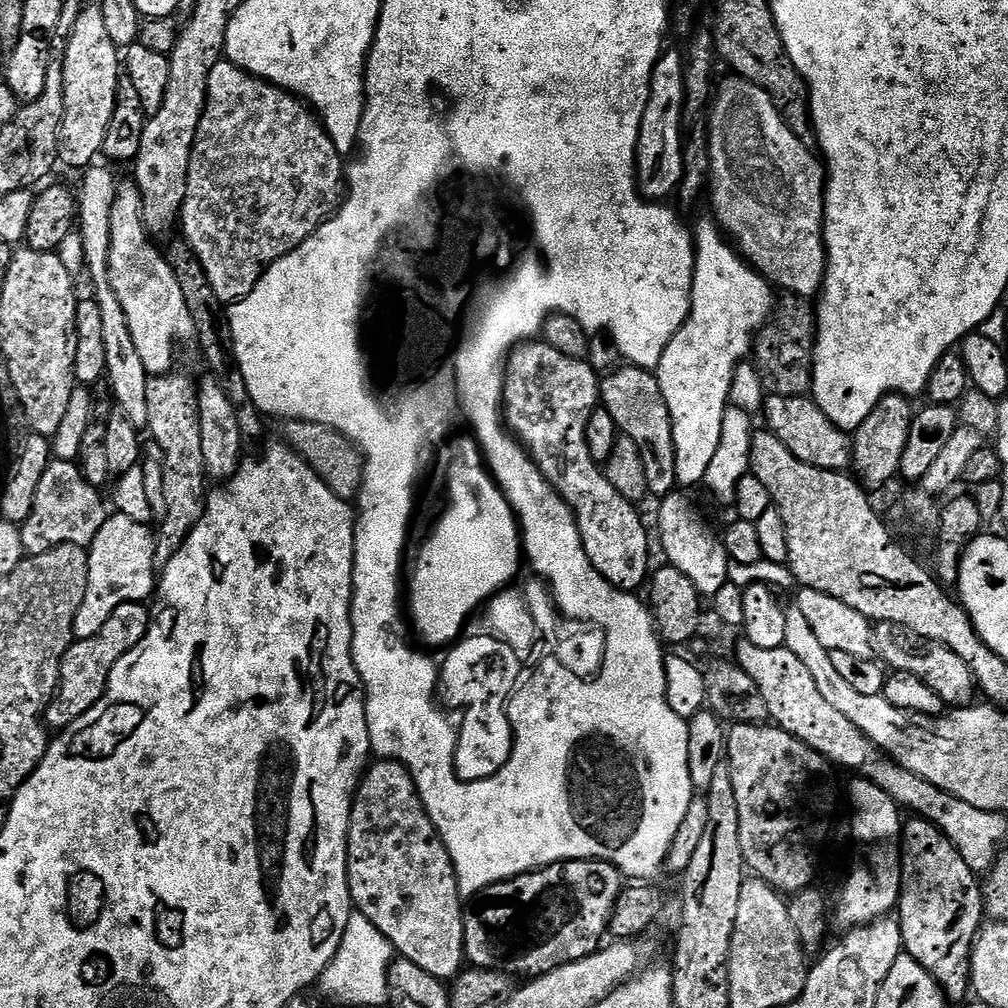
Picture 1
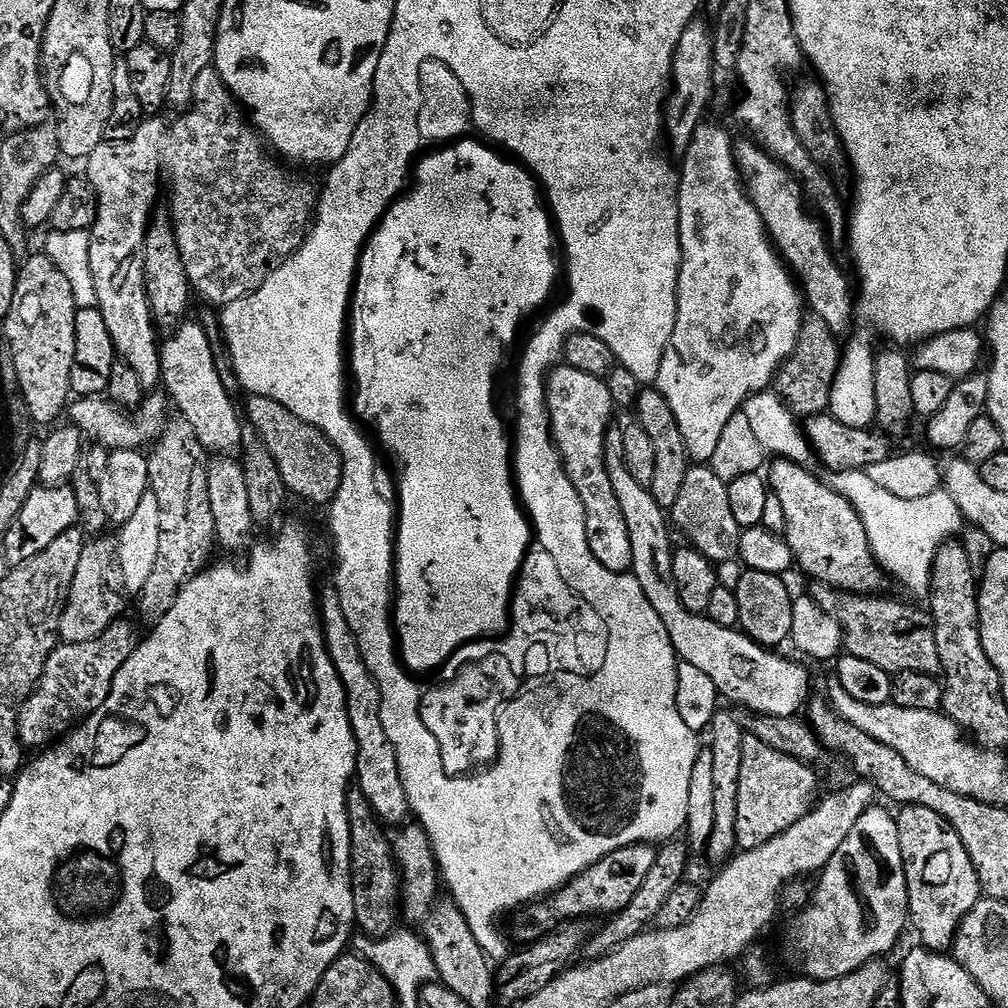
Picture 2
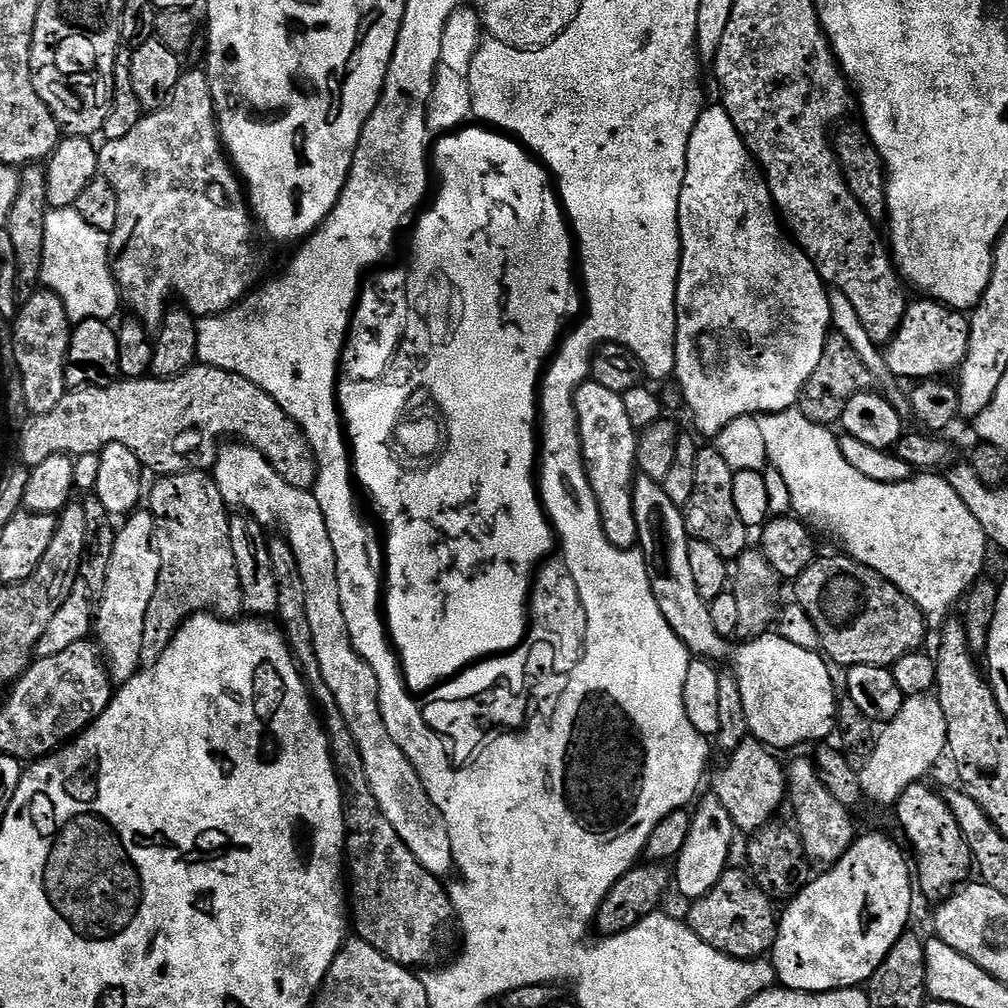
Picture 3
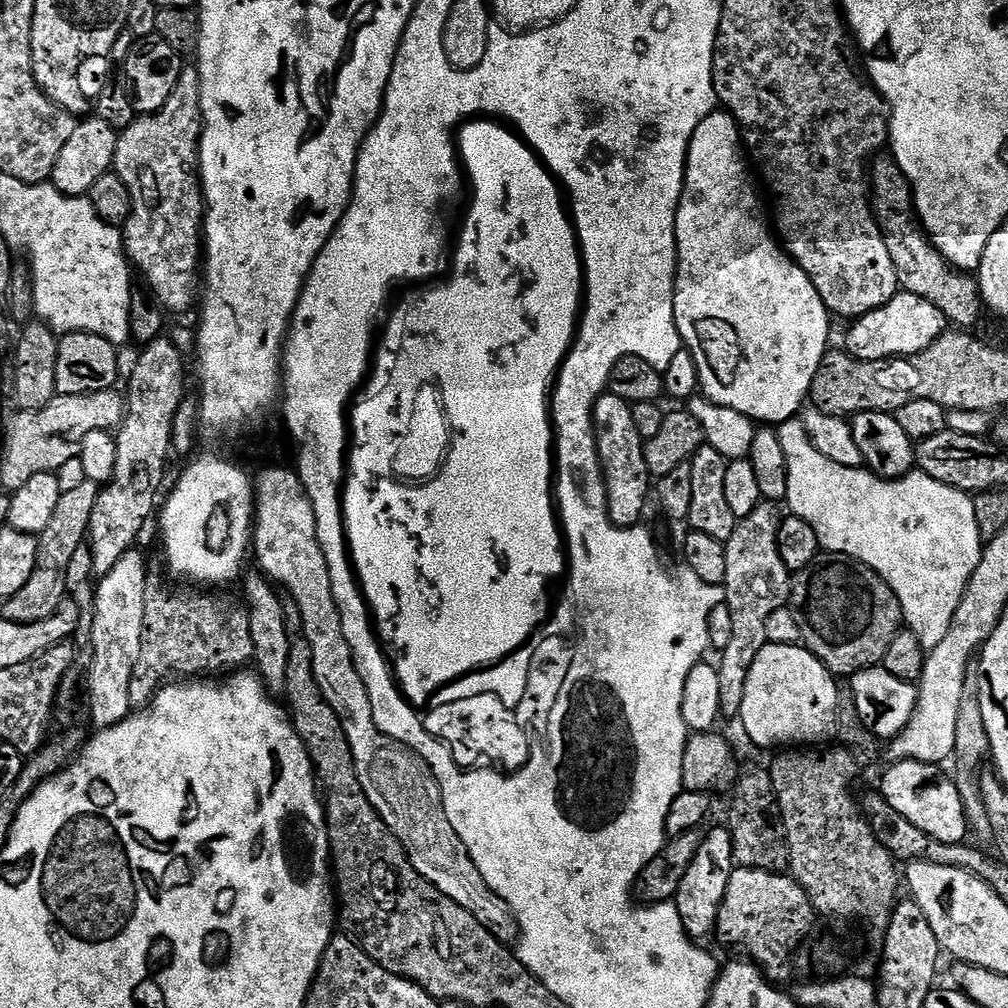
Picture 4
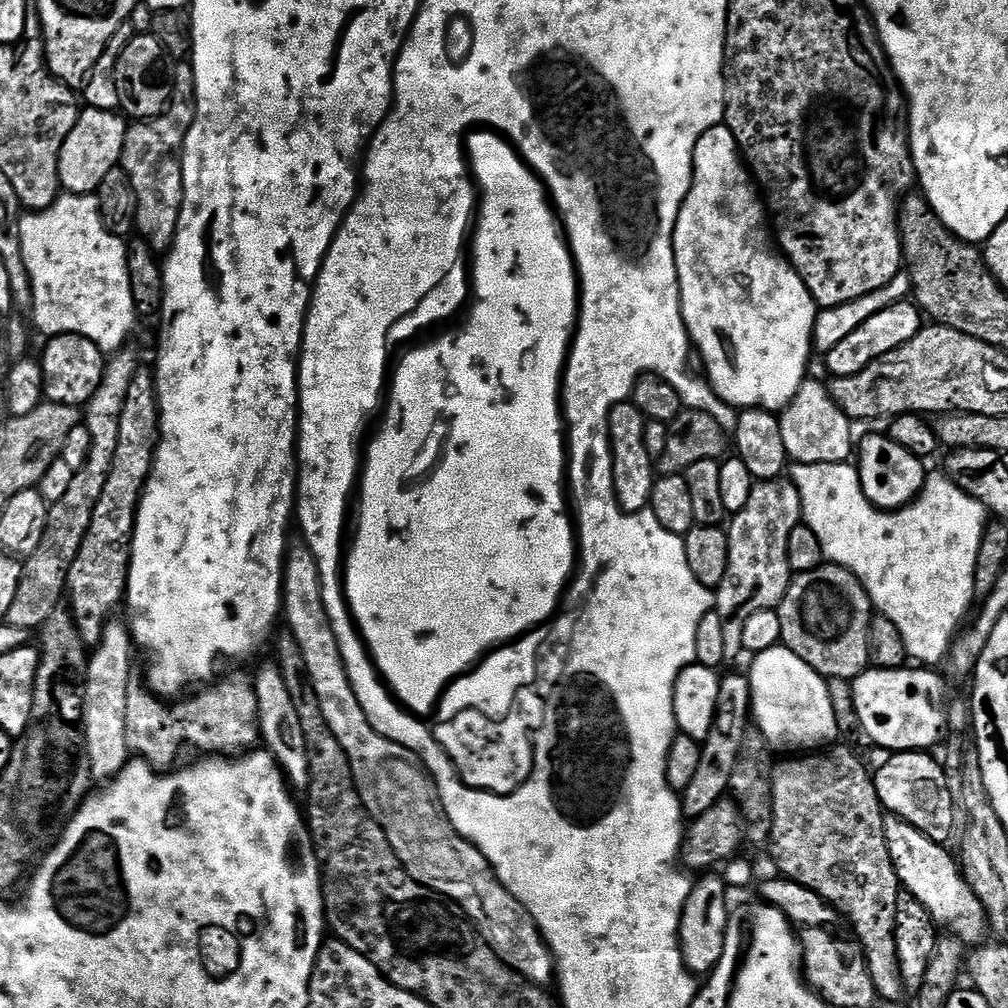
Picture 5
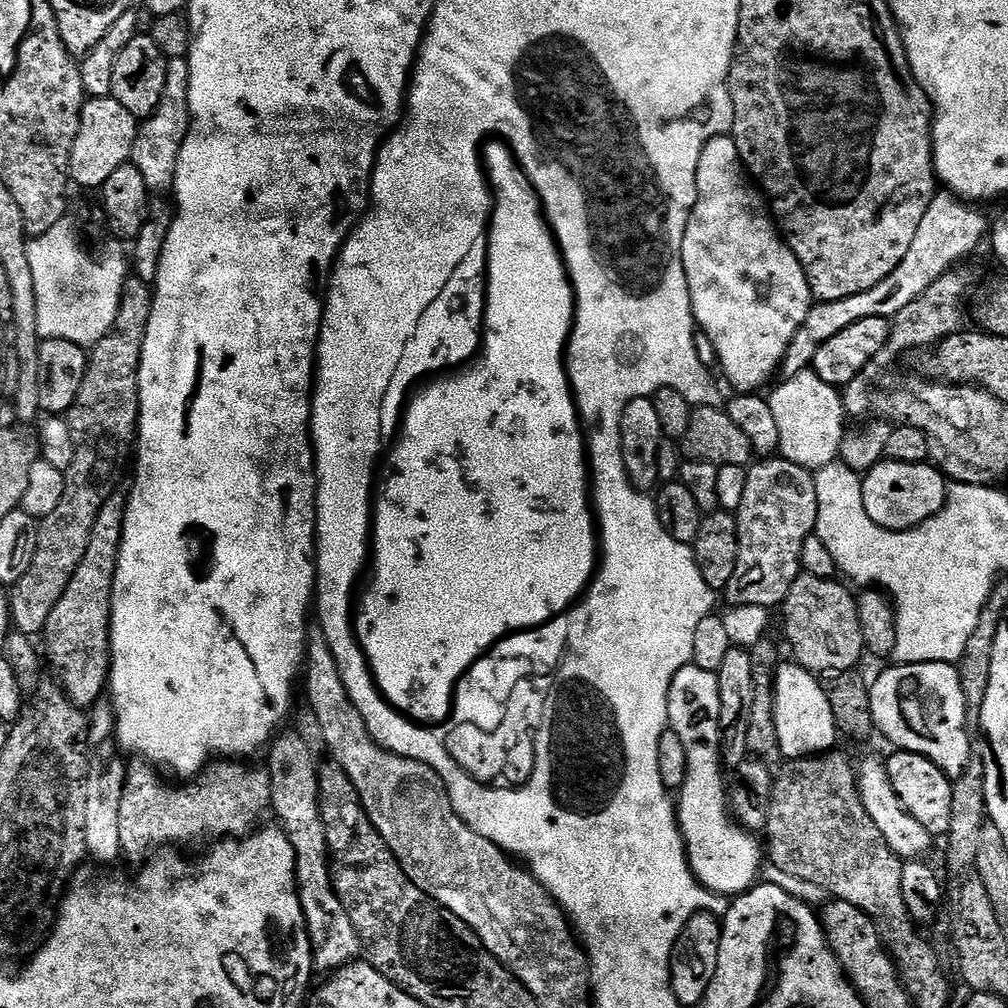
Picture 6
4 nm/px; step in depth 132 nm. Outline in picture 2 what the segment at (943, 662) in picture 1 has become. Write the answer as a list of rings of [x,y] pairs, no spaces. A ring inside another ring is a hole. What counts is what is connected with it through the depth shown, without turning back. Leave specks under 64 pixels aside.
[[[844,594],[839,598],[840,612],[838,619],[843,628],[843,647],[847,655],[866,658],[882,670],[893,674],[932,674],[941,667],[939,654],[936,652],[935,630],[930,623],[927,611],[919,612],[902,601],[883,600],[880,594],[857,595]]]

